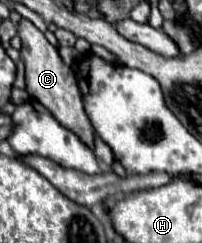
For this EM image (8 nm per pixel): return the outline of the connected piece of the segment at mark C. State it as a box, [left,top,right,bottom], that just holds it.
[18,20,94,150]

